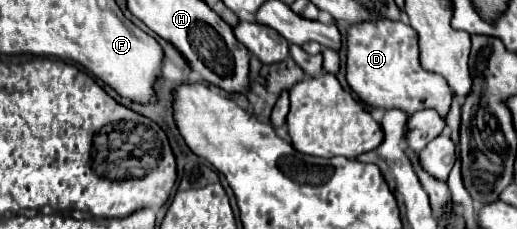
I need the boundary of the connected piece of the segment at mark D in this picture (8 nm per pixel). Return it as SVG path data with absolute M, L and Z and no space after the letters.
M375 21L375 23L359 23L353 25L347 33L347 83L353 89L353 93L369 107L397 107L407 113L423 111L425 107L435 109L443 119L447 119L447 113L451 109L453 93L449 91L447 81L441 75L427 73L419 63L419 45L417 45L417 33L397 21Z

